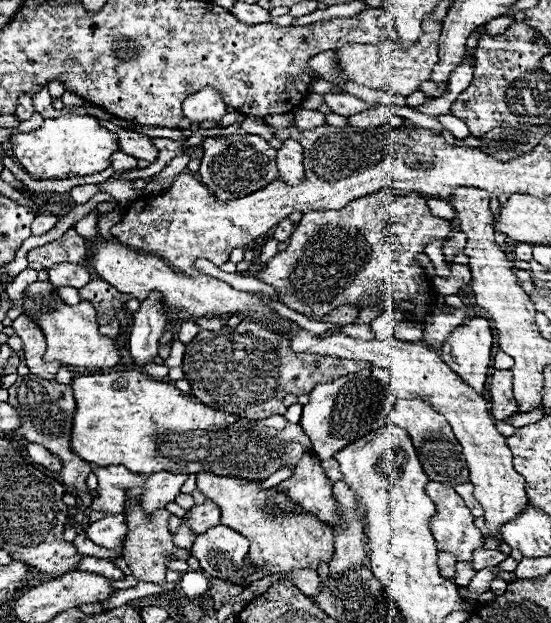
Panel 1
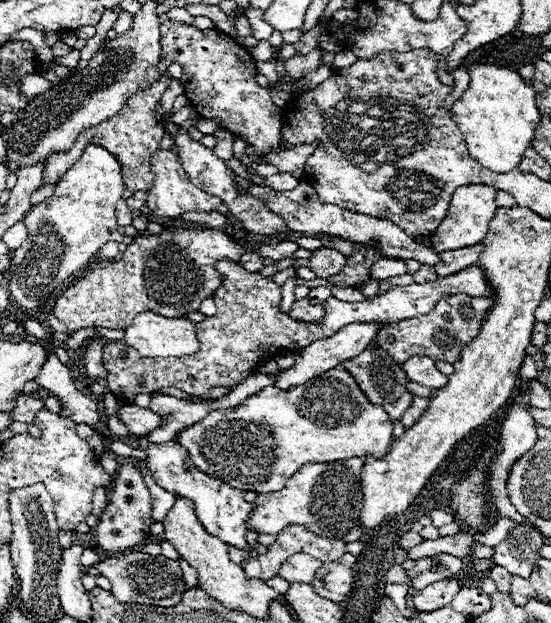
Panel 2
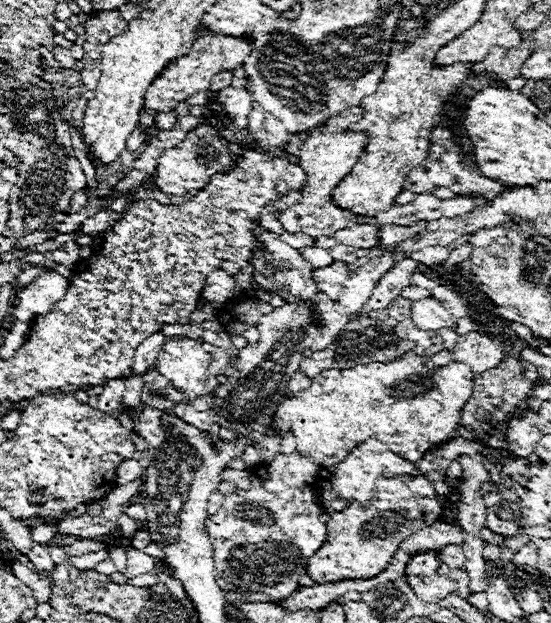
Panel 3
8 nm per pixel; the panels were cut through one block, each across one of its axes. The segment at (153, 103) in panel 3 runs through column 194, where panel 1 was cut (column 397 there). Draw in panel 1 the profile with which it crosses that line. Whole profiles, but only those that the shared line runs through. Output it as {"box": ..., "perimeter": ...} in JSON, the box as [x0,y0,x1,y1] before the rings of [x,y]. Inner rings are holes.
{"box":[338,14,442,96],"perimeter":[[[428,14],[422,28],[424,36],[420,36],[420,40],[408,48],[404,48],[394,38],[388,38],[380,44],[346,44],[338,50],[338,64],[344,70],[346,78],[356,84],[408,96],[416,92],[420,82],[430,78],[434,64],[438,64],[438,38],[442,32],[442,22],[438,22],[434,14]]]}

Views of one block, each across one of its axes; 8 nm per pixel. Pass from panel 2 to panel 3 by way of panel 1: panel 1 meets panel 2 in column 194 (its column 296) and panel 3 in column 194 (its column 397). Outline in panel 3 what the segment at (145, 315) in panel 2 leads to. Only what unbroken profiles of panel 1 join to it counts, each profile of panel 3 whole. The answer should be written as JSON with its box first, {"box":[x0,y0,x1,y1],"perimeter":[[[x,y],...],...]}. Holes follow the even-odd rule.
{"box":[156,338,210,396],"perimeter":[[[166,338],[162,350],[156,358],[156,368],[160,374],[170,378],[176,390],[186,396],[202,394],[202,380],[208,376],[210,352],[194,338]]]}

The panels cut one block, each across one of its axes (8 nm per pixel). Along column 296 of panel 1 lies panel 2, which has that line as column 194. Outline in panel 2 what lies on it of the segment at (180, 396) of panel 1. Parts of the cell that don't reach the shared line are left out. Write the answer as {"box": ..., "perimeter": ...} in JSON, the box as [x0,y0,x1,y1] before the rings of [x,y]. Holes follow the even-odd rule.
{"box":[174,364,394,494],"perimeter":[[[340,364],[322,376],[310,378],[302,386],[290,388],[290,392],[274,386],[262,388],[236,408],[206,414],[174,440],[188,448],[198,470],[242,492],[252,490],[260,494],[280,490],[304,464],[356,456],[382,458],[388,454],[394,434],[386,410],[368,402],[358,382]]]}

